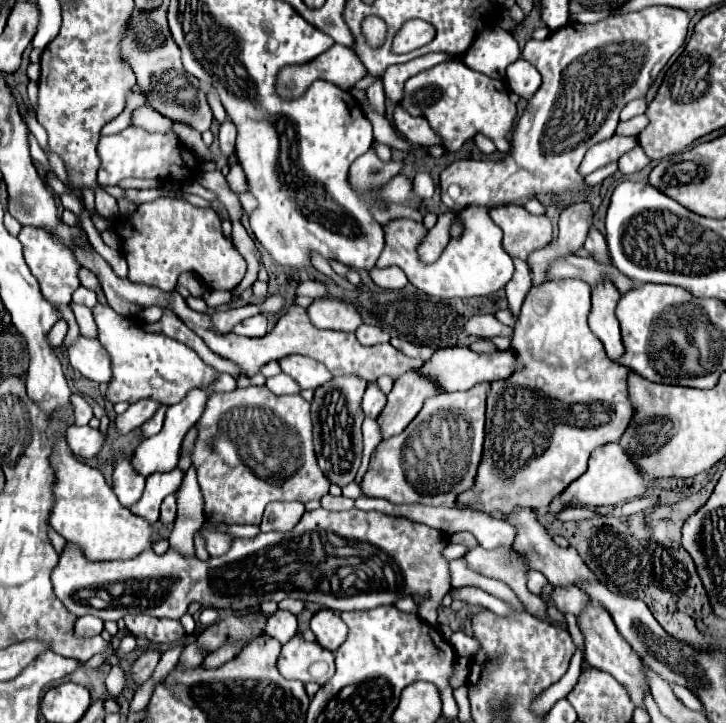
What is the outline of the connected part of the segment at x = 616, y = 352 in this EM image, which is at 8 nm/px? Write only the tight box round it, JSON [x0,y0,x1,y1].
[589,281,625,361]

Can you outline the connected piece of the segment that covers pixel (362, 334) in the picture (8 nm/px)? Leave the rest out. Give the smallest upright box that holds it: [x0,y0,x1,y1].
[355,325,389,345]

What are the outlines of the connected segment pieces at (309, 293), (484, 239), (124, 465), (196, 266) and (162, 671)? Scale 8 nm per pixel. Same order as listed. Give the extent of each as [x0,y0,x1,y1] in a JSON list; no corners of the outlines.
[[296,280,326,299],[377,207,513,299],[113,453,145,505],[115,197,247,291],[153,645,183,683]]

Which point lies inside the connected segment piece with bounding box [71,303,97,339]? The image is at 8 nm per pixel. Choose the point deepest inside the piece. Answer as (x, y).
(85, 320)

